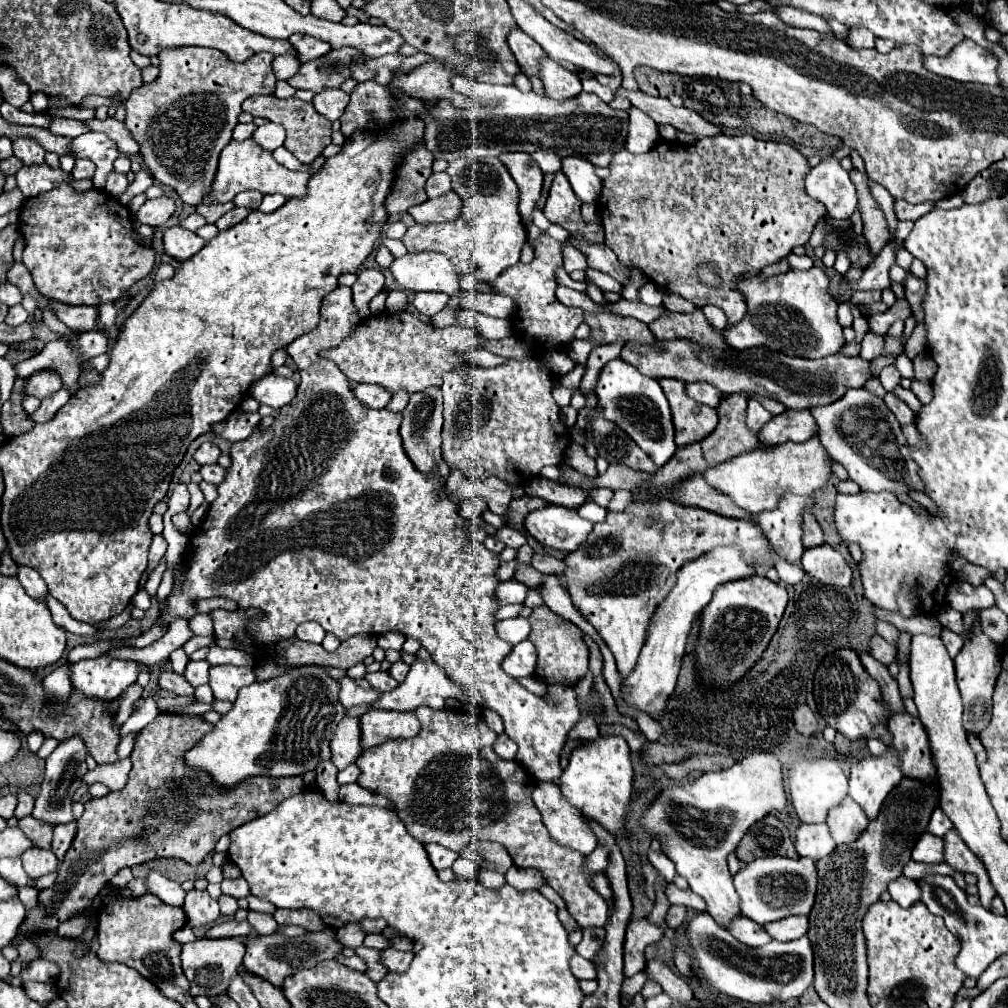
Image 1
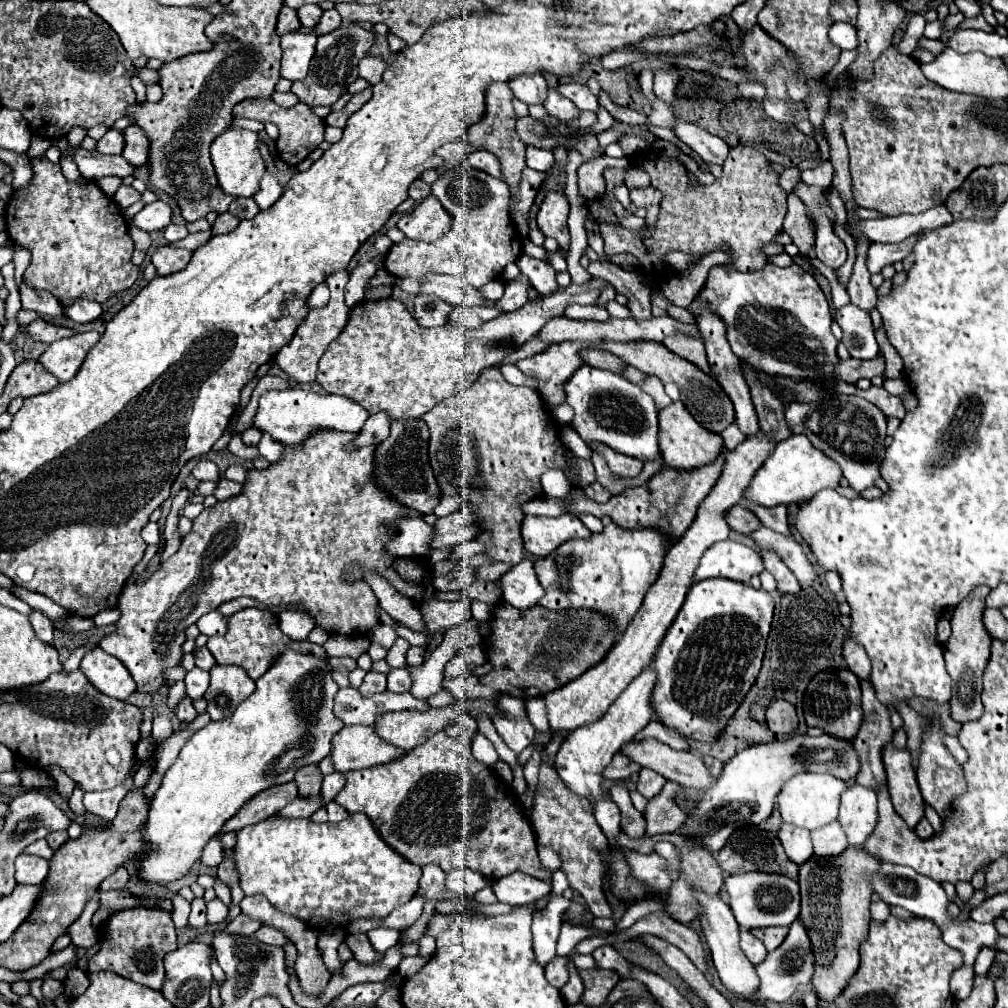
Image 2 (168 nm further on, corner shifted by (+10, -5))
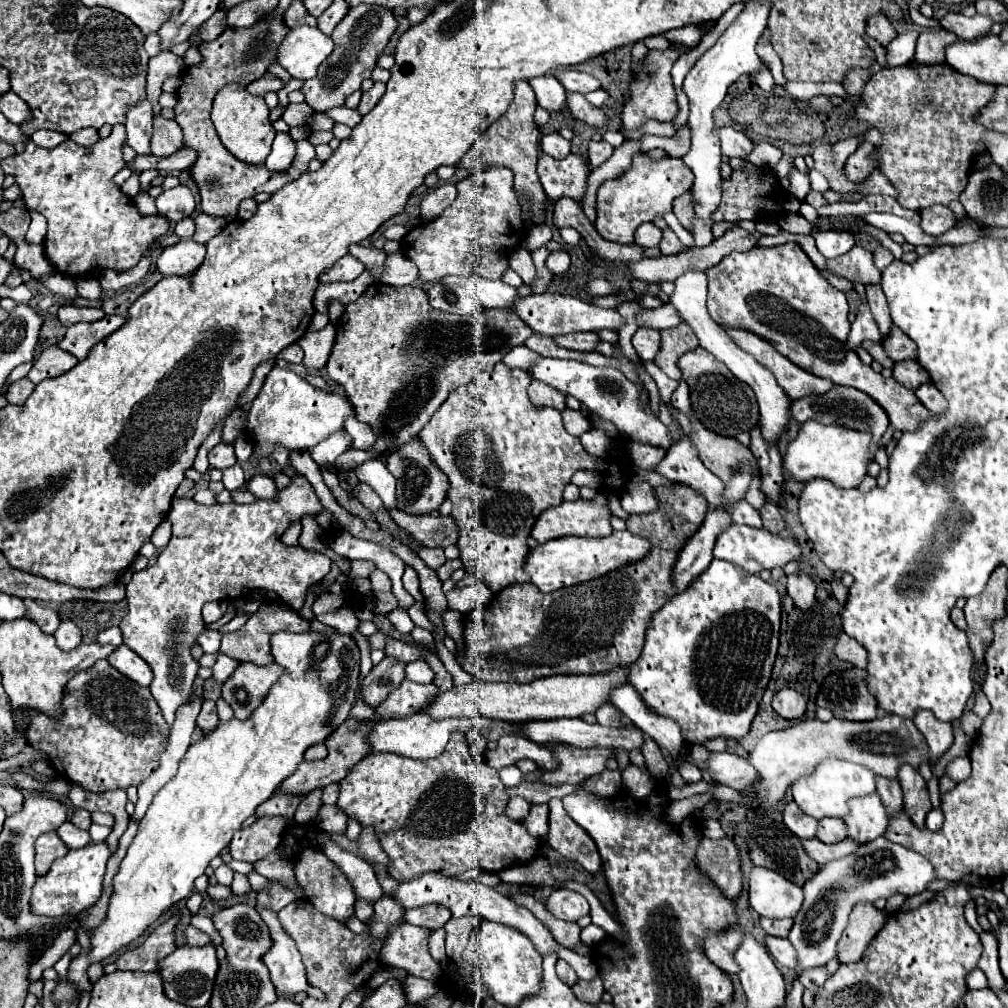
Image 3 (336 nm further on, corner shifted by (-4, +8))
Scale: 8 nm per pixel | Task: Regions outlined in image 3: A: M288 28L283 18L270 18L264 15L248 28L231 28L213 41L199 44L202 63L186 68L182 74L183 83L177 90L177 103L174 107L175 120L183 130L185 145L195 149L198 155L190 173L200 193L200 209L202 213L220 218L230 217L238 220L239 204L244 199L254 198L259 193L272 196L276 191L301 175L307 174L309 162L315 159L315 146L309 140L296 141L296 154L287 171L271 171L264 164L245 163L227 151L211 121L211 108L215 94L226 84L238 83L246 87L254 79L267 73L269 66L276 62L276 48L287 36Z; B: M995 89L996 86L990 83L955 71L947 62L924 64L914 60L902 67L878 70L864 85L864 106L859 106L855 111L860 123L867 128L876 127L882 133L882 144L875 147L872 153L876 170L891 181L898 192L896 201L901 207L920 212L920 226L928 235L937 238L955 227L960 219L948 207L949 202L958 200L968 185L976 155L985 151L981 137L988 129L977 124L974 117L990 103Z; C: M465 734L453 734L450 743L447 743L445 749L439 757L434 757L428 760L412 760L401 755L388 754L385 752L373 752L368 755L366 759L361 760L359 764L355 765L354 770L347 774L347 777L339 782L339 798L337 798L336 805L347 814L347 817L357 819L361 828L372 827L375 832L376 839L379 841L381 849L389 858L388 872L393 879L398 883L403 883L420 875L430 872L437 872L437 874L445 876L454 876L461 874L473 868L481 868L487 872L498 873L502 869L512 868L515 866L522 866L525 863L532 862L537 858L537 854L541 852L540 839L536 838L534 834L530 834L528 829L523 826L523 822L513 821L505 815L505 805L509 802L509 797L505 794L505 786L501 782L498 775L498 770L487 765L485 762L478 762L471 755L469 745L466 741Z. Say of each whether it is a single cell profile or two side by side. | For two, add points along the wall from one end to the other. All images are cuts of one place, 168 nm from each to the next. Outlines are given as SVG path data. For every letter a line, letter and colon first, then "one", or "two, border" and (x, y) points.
A: one
B: two, border (947, 206), (935, 203), (919, 211)
C: one

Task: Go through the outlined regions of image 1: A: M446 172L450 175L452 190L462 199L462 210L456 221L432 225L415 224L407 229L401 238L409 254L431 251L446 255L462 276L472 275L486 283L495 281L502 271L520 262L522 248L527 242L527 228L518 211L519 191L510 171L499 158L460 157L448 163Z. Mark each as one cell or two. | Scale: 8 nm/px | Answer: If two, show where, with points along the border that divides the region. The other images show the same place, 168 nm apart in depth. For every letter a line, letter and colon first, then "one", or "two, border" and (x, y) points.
A: one

